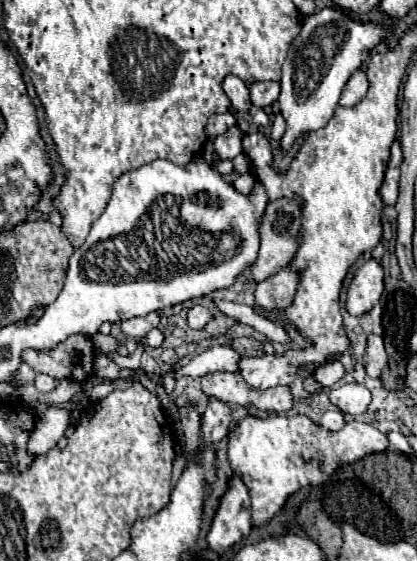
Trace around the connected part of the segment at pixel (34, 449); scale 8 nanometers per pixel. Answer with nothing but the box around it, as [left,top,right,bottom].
[26,408,68,456]

